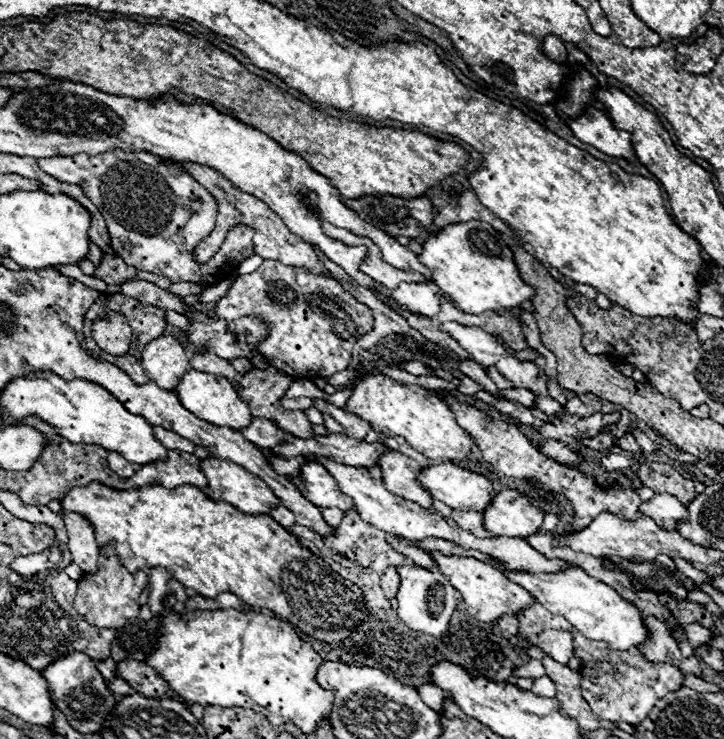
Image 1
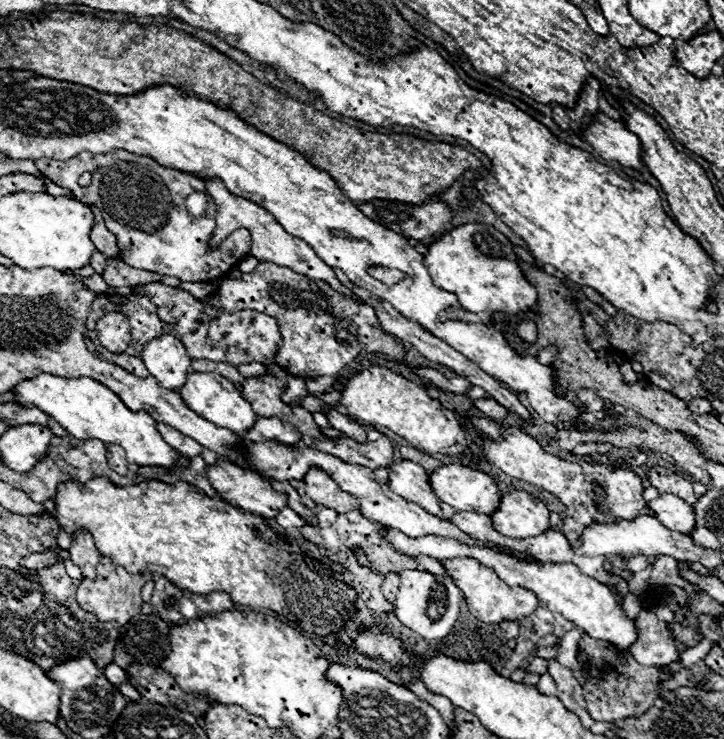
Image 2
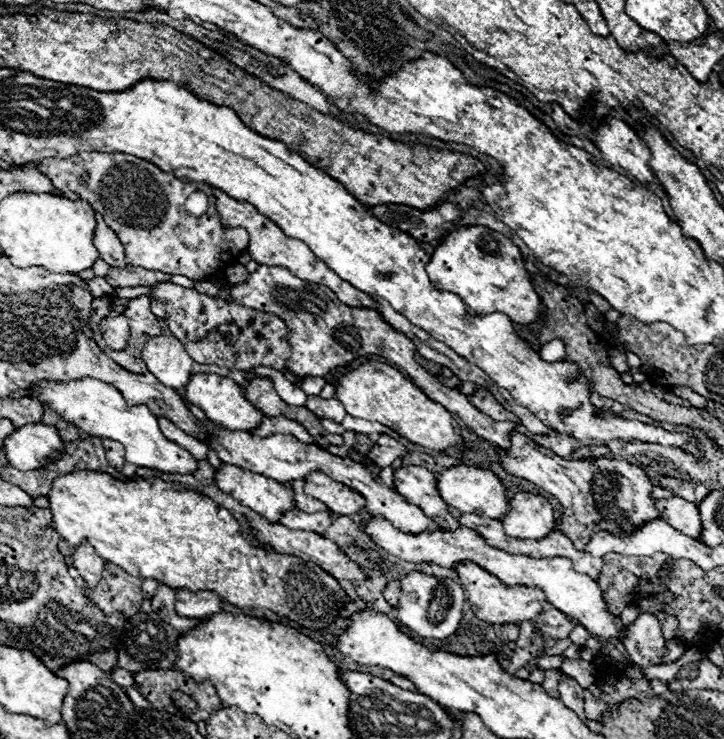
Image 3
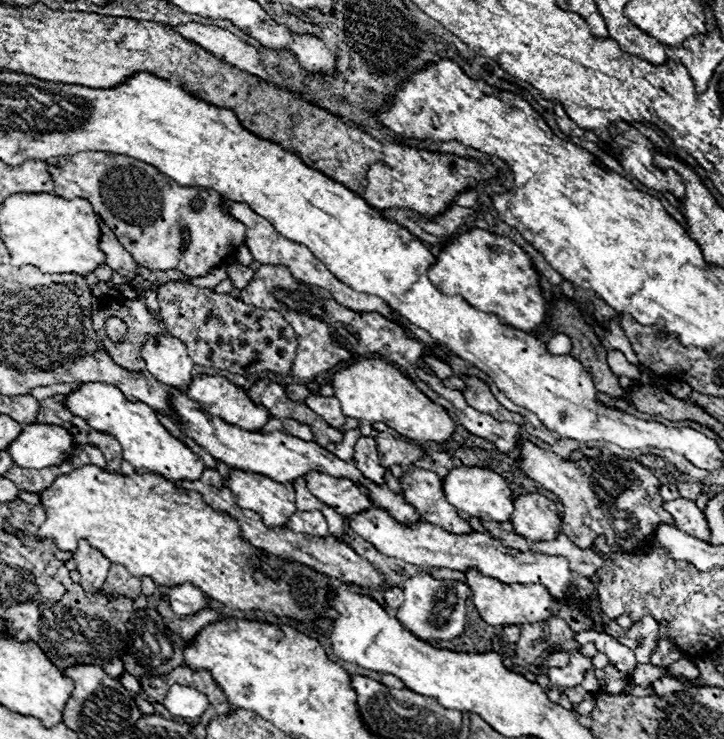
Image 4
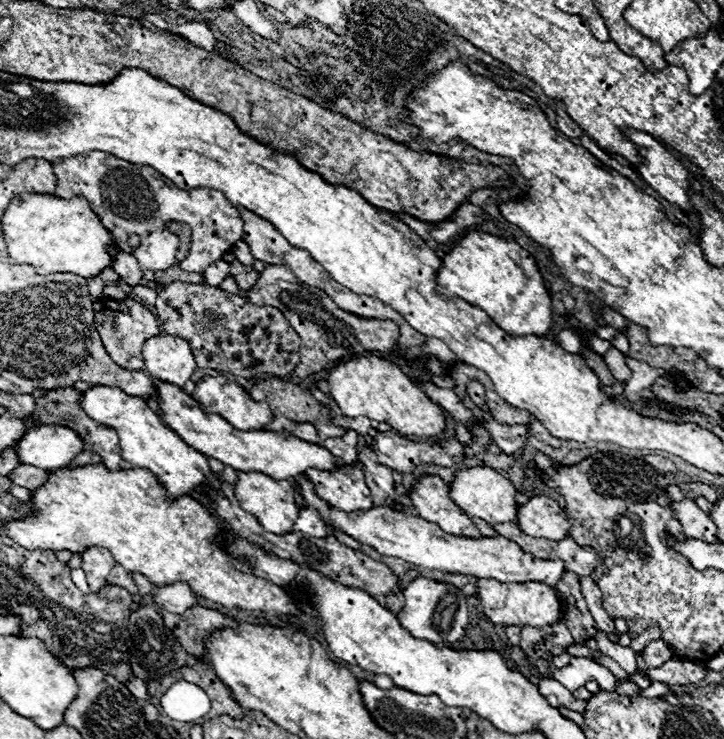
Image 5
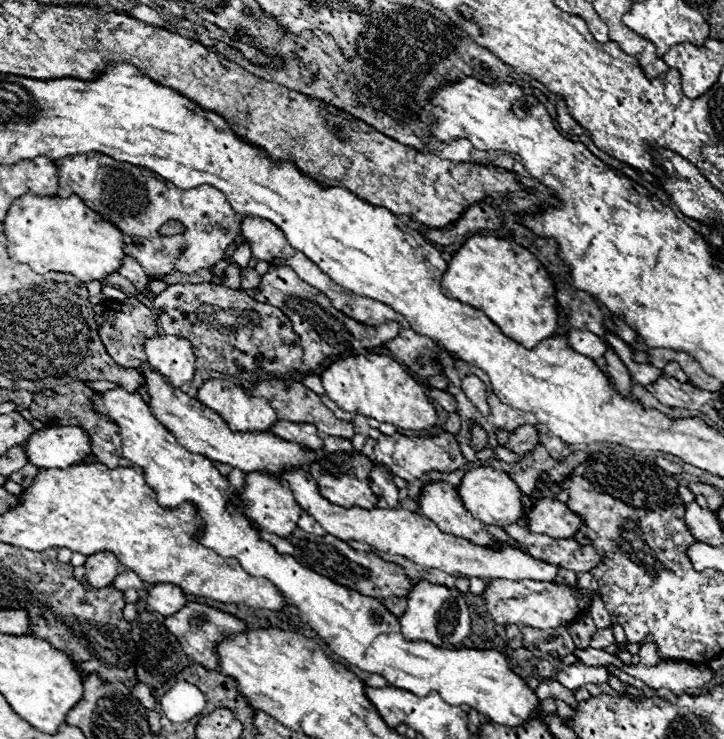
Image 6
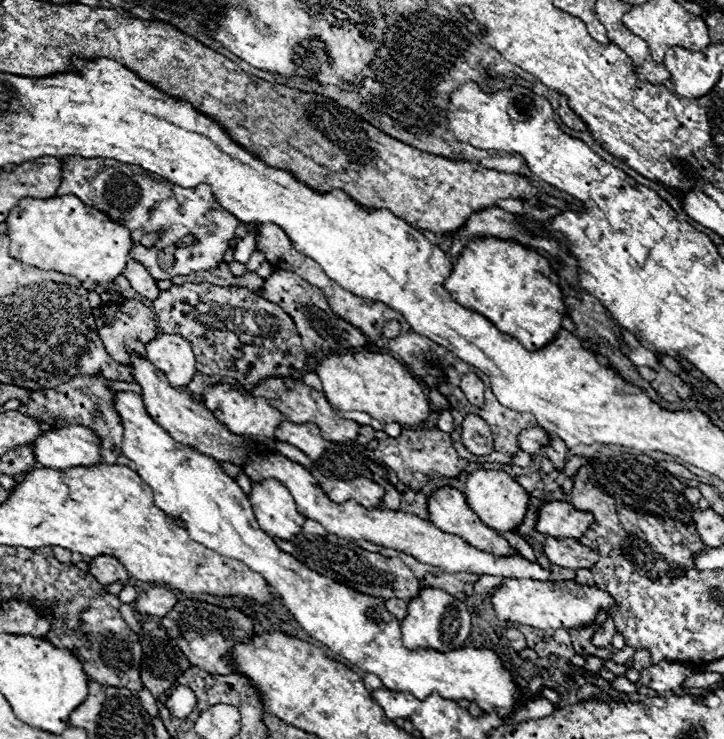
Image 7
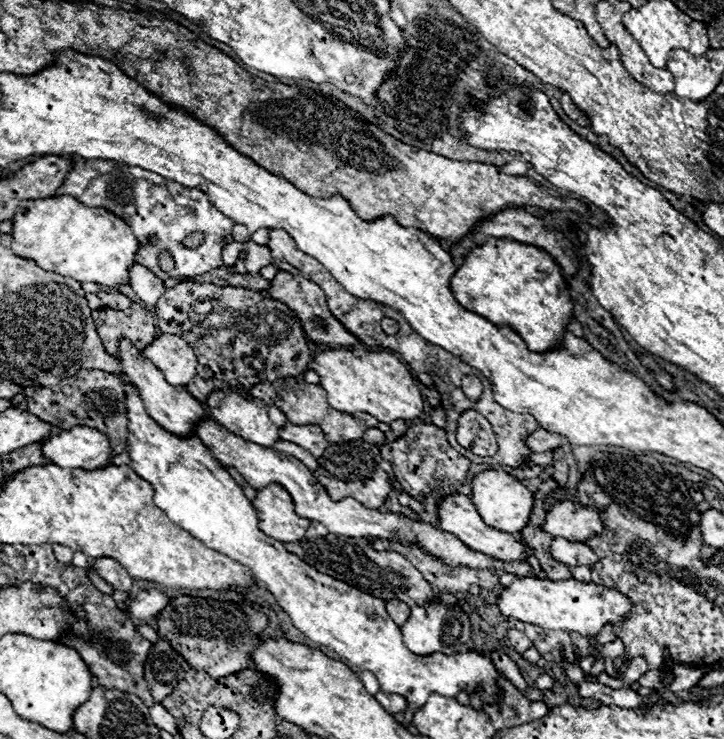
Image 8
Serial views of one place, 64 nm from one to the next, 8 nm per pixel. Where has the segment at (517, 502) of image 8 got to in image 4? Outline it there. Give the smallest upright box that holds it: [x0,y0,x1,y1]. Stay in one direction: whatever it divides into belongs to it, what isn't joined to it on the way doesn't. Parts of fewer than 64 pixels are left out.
[444,466,514,522]

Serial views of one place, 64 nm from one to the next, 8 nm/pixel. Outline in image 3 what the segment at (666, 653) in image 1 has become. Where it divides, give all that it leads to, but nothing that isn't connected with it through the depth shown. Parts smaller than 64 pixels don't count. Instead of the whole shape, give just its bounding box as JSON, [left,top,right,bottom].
[624,614,664,666]

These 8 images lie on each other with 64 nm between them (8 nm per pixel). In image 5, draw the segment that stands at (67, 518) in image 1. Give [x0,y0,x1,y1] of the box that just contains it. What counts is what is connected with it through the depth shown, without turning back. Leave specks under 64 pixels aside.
[82,548,116,592]

